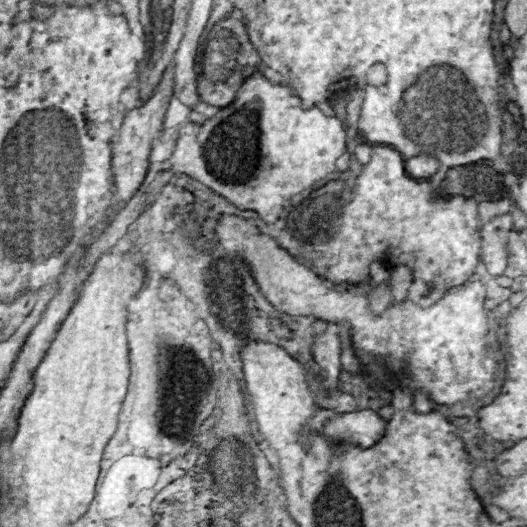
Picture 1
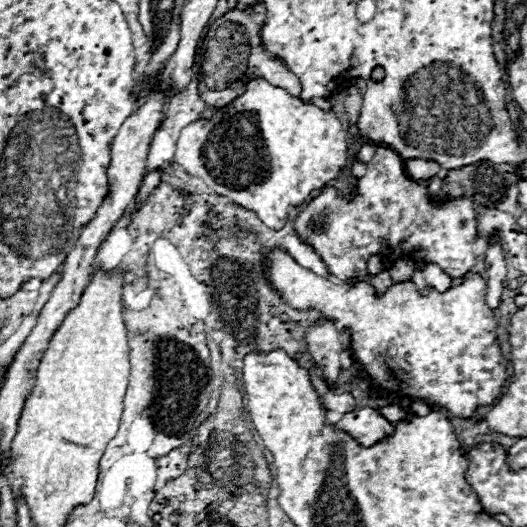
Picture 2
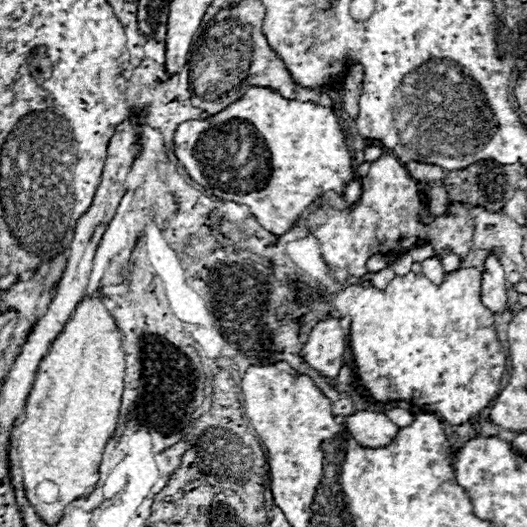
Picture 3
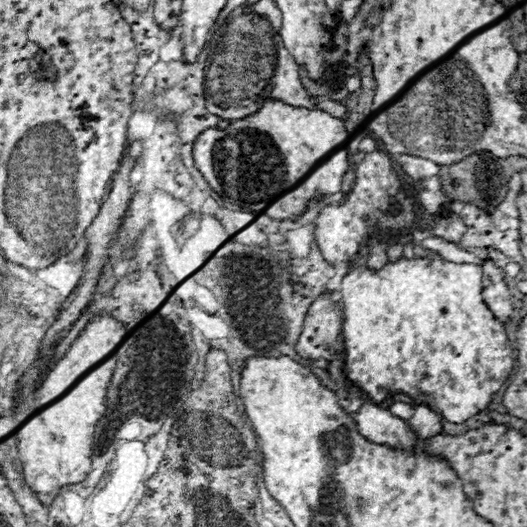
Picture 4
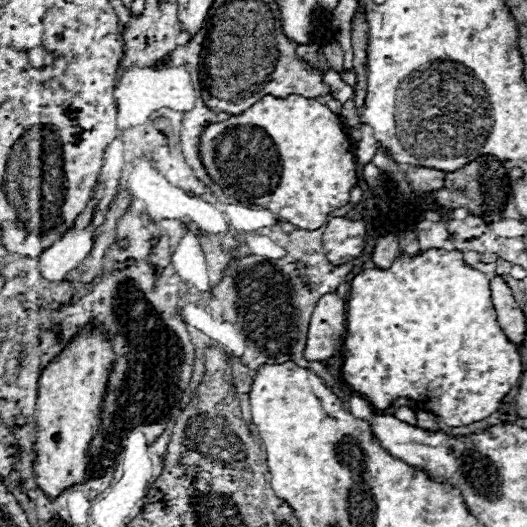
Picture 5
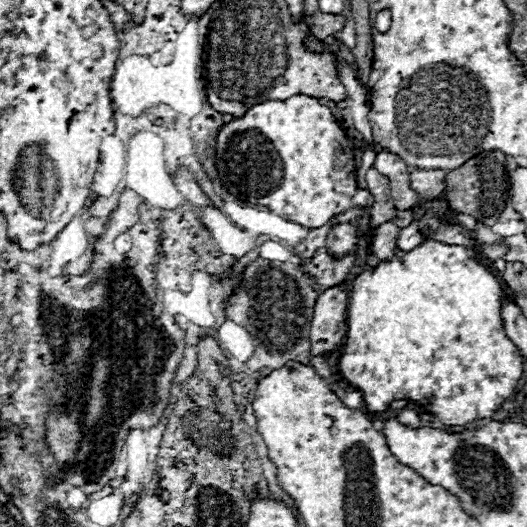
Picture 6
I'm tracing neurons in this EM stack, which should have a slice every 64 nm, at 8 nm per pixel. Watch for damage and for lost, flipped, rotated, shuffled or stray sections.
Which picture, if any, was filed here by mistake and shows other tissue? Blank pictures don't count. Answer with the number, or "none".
none

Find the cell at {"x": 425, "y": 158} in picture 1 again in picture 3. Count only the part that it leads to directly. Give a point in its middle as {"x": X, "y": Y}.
{"x": 429, "y": 173}

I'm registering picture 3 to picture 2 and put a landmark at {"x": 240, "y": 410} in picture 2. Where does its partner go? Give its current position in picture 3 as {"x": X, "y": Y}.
{"x": 239, "y": 413}

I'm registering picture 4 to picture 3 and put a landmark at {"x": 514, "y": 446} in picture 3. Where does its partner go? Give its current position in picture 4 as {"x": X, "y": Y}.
{"x": 516, "y": 440}

